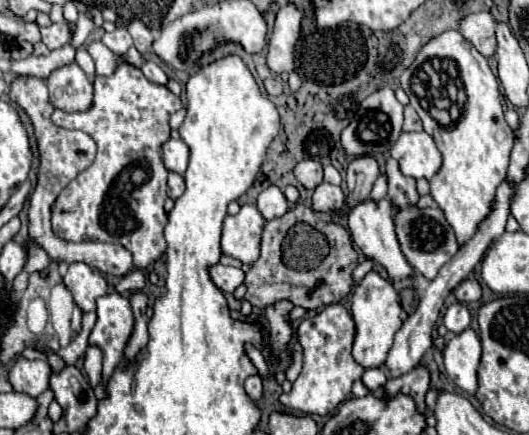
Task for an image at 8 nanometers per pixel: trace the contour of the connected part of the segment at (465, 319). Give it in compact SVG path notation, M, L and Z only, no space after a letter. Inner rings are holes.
M453 303L453 305L447 307L447 311L445 311L445 315L443 315L443 325L445 325L449 331L461 333L461 331L465 331L465 329L469 327L469 323L471 323L471 315L469 315L469 311L467 311L465 305Z

